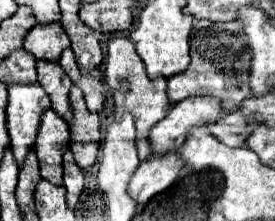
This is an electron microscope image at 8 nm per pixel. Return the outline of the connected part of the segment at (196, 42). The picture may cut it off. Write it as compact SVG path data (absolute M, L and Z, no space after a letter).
M195 20L191 32L191 64L183 74L167 80L169 84L167 94L171 102L179 102L185 96L211 94L221 98L225 112L235 112L245 98L251 98L247 76L249 66L251 66L251 48L237 20L235 22Z

